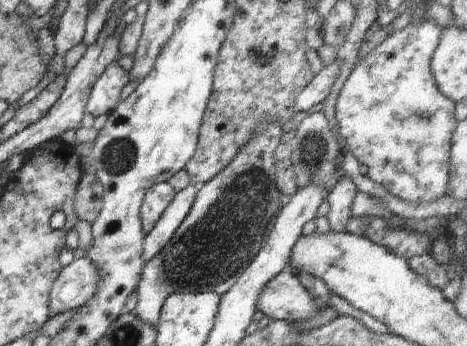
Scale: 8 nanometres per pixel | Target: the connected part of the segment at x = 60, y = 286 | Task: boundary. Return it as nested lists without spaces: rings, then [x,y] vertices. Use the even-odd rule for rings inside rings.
[[[86,257],[73,260],[65,266],[54,281],[49,294],[48,320],[82,306],[96,290],[97,270]]]

